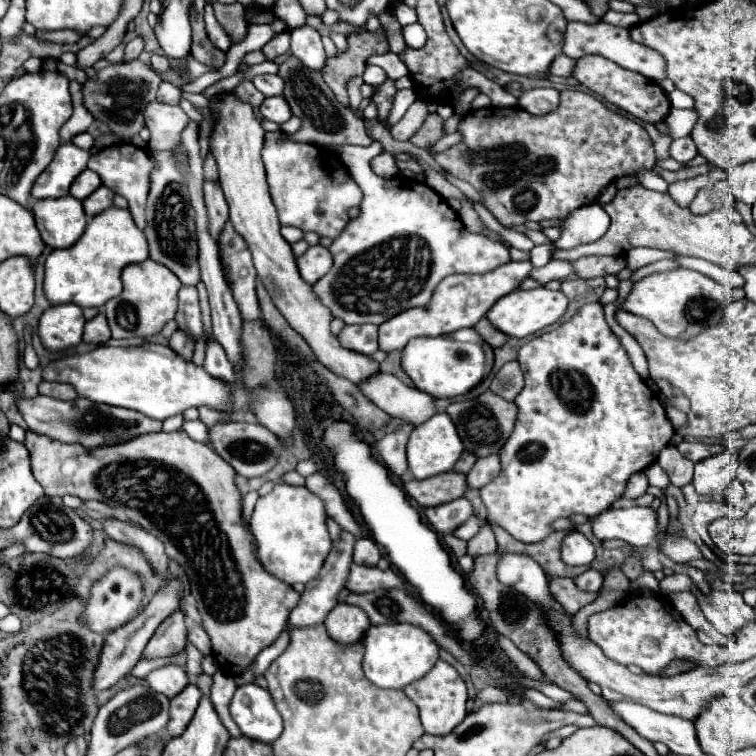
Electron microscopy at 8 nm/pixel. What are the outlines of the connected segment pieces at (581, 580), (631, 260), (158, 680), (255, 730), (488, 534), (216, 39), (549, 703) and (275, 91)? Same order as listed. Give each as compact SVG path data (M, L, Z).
M585 570L581 576L575 578L575 586L585 592L597 592L603 586L603 576L595 570Z
M637 247L627 252L627 268L635 271L645 265L662 260L673 259L677 254L655 248Z
M163 666L159 670L153 670L147 676L147 682L155 692L161 692L167 698L173 698L189 684L189 678L181 666Z
M239 686L231 700L231 716L243 736L271 744L283 732L281 714L277 712L271 694L257 686Z
M489 524L481 526L481 530L477 532L477 536L473 536L467 542L467 554L469 556L479 556L479 554L497 554L499 552L499 544L493 536L493 530Z
M207 4L205 6L205 28L207 28L207 34L209 34L209 38L211 38L211 42L219 48L219 50L223 50L223 52L227 52L229 48L231 48L231 38L229 38L229 34L223 30L223 26L215 20L215 16L213 16L213 8Z
M523 689L522 695L525 699L537 703L540 708L551 709L556 706L555 701L546 697L544 694L535 689Z
M261 74L261 76L255 76L253 78L253 84L265 96L281 96L283 94L283 80L277 74Z

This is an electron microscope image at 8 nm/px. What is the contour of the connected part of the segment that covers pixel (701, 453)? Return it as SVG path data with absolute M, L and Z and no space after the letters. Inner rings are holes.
M683 440L677 450L689 458L691 462L699 462L703 458L709 458L709 456L715 456L719 452L725 450L723 444L705 444L705 442L689 442L689 440Z

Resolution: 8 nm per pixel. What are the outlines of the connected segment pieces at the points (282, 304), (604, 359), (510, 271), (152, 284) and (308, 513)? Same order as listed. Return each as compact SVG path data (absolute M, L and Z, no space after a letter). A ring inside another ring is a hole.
M223 92L211 100L211 110L215 116L211 130L211 154L217 162L219 182L225 192L225 200L231 208L231 224L235 226L237 234L241 234L243 240L247 242L253 254L257 274L265 284L269 296L273 298L275 306L291 324L291 328L307 340L307 344L315 350L315 356L323 360L323 364L331 372L351 380L353 384L369 378L371 374L377 374L379 364L375 360L371 360L365 354L345 350L339 344L337 336L333 336L329 330L331 314L327 314L327 308L321 306L315 294L311 294L311 284L299 278L295 256L291 252L289 242L279 232L281 224L269 196L265 168L261 160L265 130L261 128L261 120L255 116L253 106L249 102L239 100L233 92Z
M587 304L583 306L583 310L579 310L579 314L575 314L569 322L557 326L555 330L541 334L529 342L525 342L519 350L519 364L521 370L525 372L525 388L523 392L515 398L515 404L519 408L519 416L517 416L517 424L513 434L509 436L507 444L503 446L503 450L499 452L501 458L501 474L489 482L487 486L481 488L481 500L487 506L487 520L495 522L499 526L503 526L513 538L521 540L521 542L539 542L543 540L549 532L551 532L551 522L557 518L567 518L571 514L585 514L585 516L595 516L601 514L603 510L607 510L617 498L623 496L627 480L635 474L645 470L649 464L653 464L659 456L659 452L669 444L675 428L671 426L663 404L659 402L659 398L651 392L651 388L641 380L641 376L635 372L625 348L621 346L619 338L611 332L611 328L605 322L605 314L603 314L603 306L597 304Z
M509 260L485 274L453 274L443 278L435 288L427 308L403 310L395 318L391 318L391 322L379 326L379 350L403 350L407 342L417 336L441 336L461 328L473 328L501 296L513 292L529 276L531 268L531 262Z
M145 260L141 264L127 264L123 270L123 292L105 304L105 316L113 338L147 338L159 334L161 328L175 316L179 278L163 264Z
M275 484L267 496L257 500L249 524L257 540L263 568L287 584L305 584L315 578L315 574L319 574L319 566L323 566L323 558L327 558L327 550L331 550L325 518L323 502L305 486Z

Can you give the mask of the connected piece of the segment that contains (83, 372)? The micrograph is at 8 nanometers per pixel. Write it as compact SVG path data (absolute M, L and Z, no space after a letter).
M141 344L141 346L97 346L85 354L69 354L53 360L41 368L43 378L57 378L47 382L65 382L75 388L81 398L97 404L121 406L143 412L149 418L165 420L187 408L211 406L215 410L229 410L231 386L211 378L205 368L177 358L169 346Z

